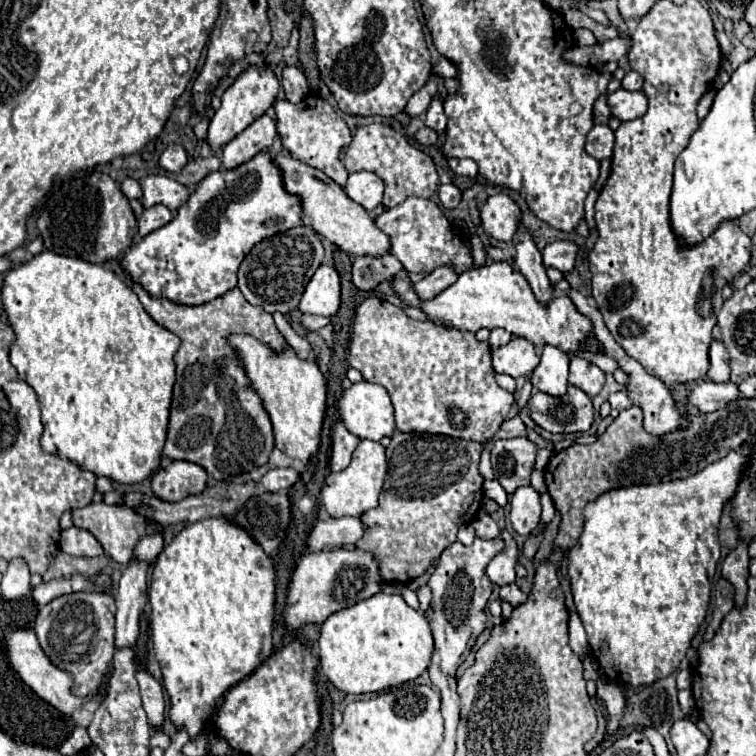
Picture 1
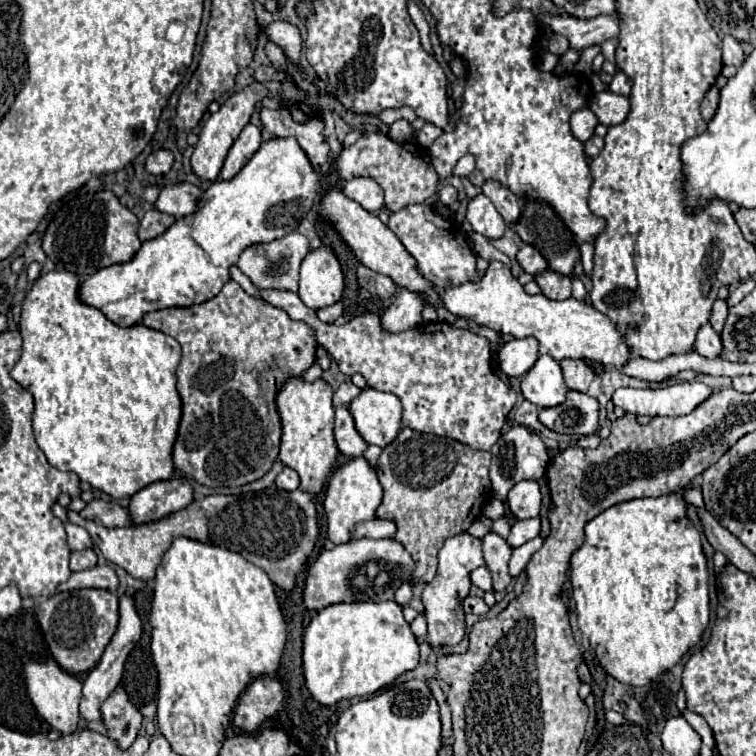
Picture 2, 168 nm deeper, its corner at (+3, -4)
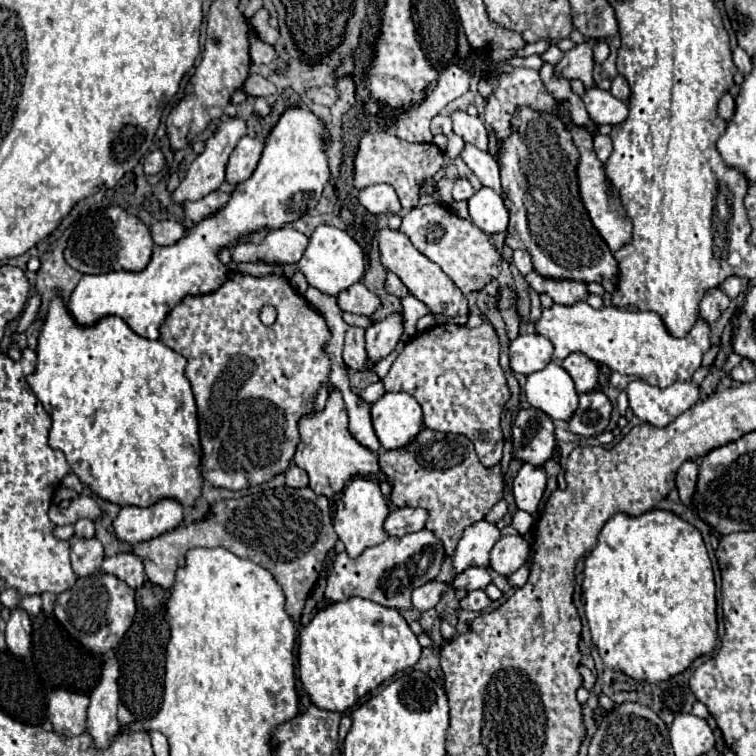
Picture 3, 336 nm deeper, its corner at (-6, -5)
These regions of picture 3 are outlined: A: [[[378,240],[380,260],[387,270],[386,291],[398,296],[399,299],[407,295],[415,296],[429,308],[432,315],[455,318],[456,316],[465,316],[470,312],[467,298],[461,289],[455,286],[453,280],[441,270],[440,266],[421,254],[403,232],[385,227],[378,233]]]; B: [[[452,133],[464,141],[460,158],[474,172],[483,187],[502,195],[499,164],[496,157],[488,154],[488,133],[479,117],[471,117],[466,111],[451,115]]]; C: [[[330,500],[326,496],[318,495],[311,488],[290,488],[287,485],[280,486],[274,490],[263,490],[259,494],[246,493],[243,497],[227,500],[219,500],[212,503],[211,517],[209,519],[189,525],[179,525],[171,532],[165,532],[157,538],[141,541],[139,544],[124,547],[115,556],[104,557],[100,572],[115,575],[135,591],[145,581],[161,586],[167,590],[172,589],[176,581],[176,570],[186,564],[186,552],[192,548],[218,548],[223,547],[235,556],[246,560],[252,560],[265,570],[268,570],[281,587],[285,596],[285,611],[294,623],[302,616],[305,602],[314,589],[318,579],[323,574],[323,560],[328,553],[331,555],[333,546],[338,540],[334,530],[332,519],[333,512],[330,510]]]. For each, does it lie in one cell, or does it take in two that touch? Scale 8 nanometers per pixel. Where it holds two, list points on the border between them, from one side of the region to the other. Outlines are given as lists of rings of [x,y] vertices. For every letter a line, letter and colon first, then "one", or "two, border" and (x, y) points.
A: two, border (387, 271), (392, 271), (408, 289), (410, 294)
B: two, border (464, 141), (466, 140), (486, 152)
C: two, border (130, 547), (141, 559), (147, 579)

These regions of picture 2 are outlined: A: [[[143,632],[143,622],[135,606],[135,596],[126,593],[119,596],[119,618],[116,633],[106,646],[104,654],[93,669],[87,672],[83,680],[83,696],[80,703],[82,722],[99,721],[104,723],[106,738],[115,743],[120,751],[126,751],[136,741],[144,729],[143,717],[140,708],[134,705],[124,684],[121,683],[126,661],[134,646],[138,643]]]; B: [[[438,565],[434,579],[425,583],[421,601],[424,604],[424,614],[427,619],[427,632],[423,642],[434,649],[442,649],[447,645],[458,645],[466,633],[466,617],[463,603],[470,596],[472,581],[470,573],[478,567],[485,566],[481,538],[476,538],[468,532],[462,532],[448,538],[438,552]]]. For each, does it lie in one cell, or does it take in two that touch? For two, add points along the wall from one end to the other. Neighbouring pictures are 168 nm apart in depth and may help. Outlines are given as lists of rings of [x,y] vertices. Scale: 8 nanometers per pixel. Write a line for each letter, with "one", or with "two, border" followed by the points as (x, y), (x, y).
A: two, border (120, 682), (101, 703), (101, 719)
B: one

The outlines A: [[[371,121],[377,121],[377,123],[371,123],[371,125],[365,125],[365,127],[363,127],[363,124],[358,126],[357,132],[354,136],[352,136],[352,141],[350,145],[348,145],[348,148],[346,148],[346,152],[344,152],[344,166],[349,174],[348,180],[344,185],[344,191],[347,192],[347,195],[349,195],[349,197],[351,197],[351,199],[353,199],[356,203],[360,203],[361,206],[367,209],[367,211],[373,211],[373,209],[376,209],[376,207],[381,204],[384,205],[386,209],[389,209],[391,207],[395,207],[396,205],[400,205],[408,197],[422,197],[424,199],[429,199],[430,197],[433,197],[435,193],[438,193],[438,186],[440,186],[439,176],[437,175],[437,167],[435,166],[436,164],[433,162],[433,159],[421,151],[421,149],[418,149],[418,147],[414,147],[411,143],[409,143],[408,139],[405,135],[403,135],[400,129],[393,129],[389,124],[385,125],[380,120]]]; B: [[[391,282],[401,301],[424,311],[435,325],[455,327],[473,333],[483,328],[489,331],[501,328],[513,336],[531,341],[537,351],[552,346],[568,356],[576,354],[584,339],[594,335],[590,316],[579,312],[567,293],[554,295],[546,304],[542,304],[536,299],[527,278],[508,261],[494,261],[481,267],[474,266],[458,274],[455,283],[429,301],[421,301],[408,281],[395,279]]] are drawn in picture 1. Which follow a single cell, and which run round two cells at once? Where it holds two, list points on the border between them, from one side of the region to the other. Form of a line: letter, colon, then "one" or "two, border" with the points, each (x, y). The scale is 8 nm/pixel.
A: two, border (349, 174), (357, 170), (370, 170), (374, 172), (383, 184), (382, 203)
B: one

